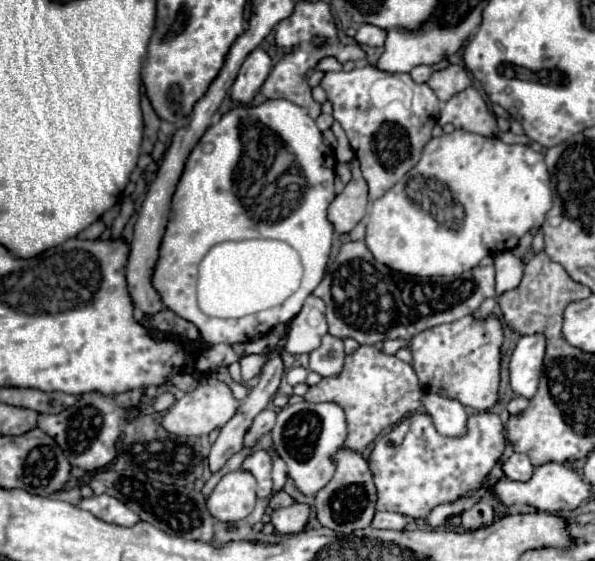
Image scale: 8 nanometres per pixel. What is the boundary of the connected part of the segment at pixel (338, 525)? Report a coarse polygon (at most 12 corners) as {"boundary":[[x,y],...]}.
{"boundary":[[342,449],[316,493],[316,519],[338,535],[374,519],[366,459]]}

